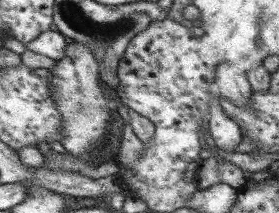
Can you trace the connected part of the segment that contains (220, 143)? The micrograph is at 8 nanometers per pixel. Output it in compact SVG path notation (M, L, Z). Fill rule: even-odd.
M214 94L211 98L211 122L208 123L208 135L212 137L216 147L222 151L233 153L236 145L240 143L241 133L239 127L228 119L228 116L221 110Z

